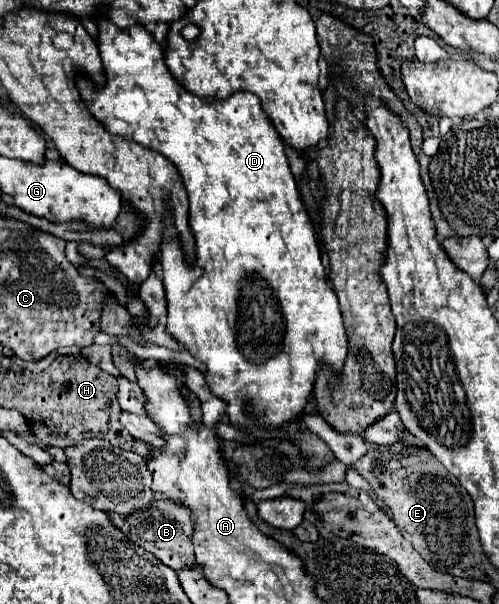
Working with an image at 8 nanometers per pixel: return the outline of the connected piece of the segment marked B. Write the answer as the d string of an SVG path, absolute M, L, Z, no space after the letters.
M155 501L149 507L143 509L135 509L129 515L119 515L119 513L111 513L107 511L111 523L123 531L123 535L141 545L145 551L153 553L161 563L169 565L171 569L181 569L185 565L193 565L195 557L193 557L193 549L191 549L191 517L187 513L187 509L183 509L181 505L175 505L171 501Z

